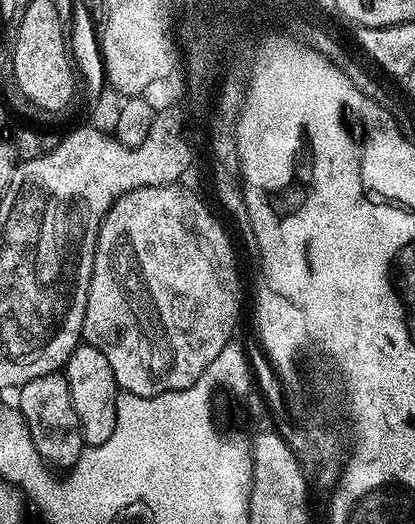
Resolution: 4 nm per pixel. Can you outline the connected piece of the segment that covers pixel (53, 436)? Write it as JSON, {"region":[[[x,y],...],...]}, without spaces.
{"region":[[[52,371],[43,377],[35,377],[35,381],[27,381],[16,392],[16,410],[29,426],[31,437],[35,441],[35,449],[46,464],[54,463],[57,467],[68,469],[75,461],[79,461],[82,451],[86,450],[84,433],[81,432],[79,417],[72,403],[71,389],[61,371]]]}

